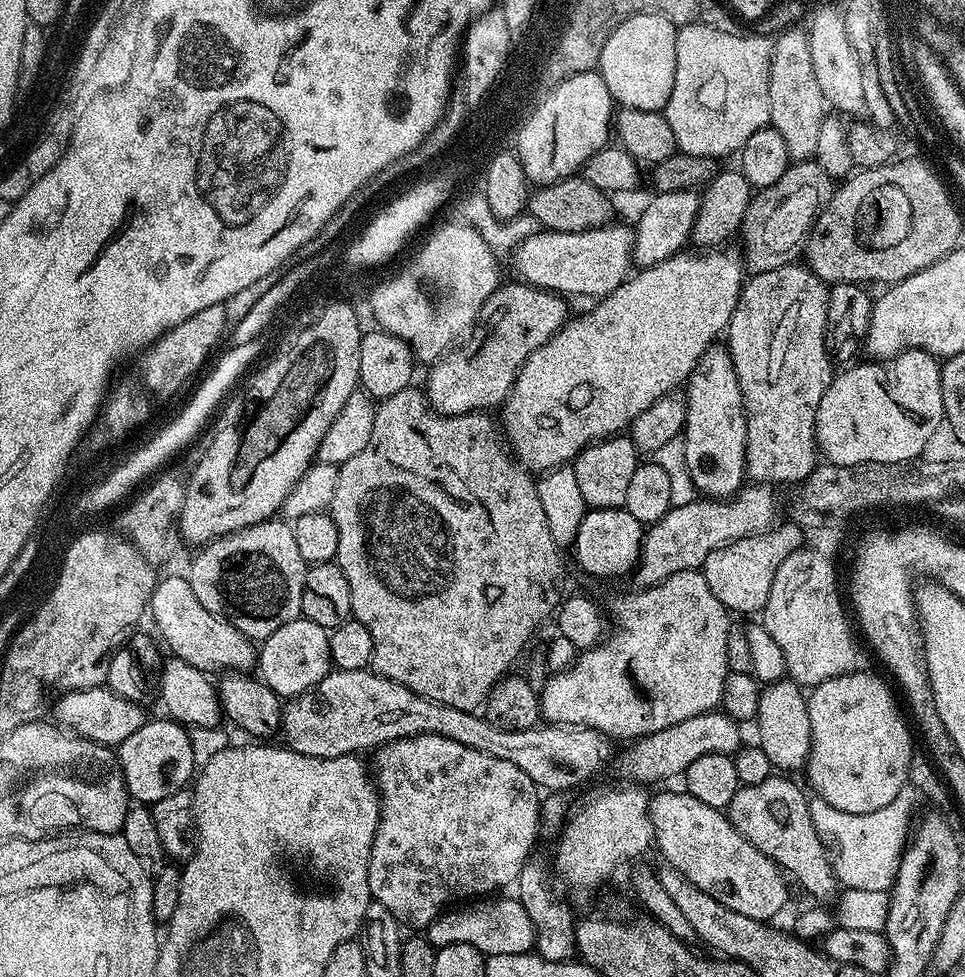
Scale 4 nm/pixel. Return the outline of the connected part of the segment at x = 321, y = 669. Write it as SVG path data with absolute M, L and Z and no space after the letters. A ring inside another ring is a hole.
M303 618L286 622L286 626L278 626L278 630L274 630L274 634L267 636L259 645L259 679L269 684L281 698L300 696L310 690L333 671L329 635L329 629Z

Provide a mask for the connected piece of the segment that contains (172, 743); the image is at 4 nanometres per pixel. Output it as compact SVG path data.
M171 718L163 719L149 719L141 728L134 730L126 742L118 745L124 786L129 797L144 806L156 804L162 798L170 798L170 794L175 792L185 791L198 768L196 748L188 737L189 729Z

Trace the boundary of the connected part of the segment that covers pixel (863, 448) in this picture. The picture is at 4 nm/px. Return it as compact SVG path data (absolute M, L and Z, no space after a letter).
M908 349L889 360L867 362L839 371L822 396L816 412L819 451L836 466L919 459L944 422L939 359L924 349Z

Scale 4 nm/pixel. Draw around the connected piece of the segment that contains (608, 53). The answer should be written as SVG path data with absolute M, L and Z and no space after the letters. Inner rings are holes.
M639 12L623 20L606 38L598 71L620 108L664 111L670 102L670 90L674 90L676 29L677 25L653 12Z

